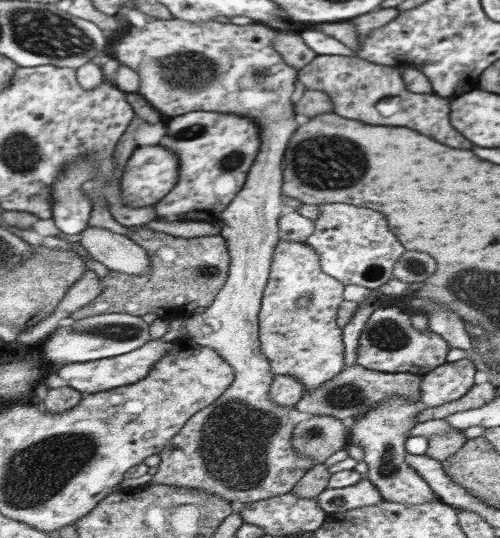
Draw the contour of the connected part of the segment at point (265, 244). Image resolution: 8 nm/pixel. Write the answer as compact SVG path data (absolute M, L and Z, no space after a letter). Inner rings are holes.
M153 18L152 21L146 23L143 27L135 27L128 24L128 29L112 43L112 55L114 59L120 63L122 66L129 67L133 69L139 77L139 83L142 83L142 87L139 87L137 91L138 94L143 96L143 98L156 110L165 116L174 117L177 115L182 115L188 113L188 111L218 111L225 113L235 113L244 117L251 117L254 123L257 123L257 127L260 131L260 149L257 151L256 158L252 165L249 167L248 174L244 179L244 185L241 190L238 191L236 197L233 199L224 211L222 211L220 216L220 232L219 236L225 240L225 244L228 245L229 252L229 272L228 278L225 280L224 285L220 290L217 291L216 297L213 302L206 307L203 313L191 313L183 318L185 336L190 338L198 347L210 347L212 351L216 352L223 360L226 360L227 364L233 368L233 383L228 387L228 389L221 395L216 401L209 403L208 406L203 407L200 411L197 411L176 434L173 435L172 441L160 450L157 455L160 458L160 462L157 465L157 471L152 477L152 482L155 484L162 484L166 486L177 486L194 488L200 491L210 492L216 496L228 499L233 503L238 503L239 505L247 504L250 502L257 502L261 499L273 498L277 495L282 495L288 493L292 490L292 487L299 481L299 479L308 471L312 466L315 465L315 461L307 458L306 456L301 456L291 444L291 433L293 433L293 427L295 426L290 418L288 418L288 408L279 406L275 404L270 397L270 387L273 381L274 375L271 372L271 367L269 360L266 355L261 352L261 343L258 341L259 327L257 323L257 314L260 313L260 303L261 295L264 293L265 286L268 285L269 278L269 265L273 261L273 249L278 243L278 234L280 234L280 229L277 227L278 219L280 219L281 211L281 186L283 183L283 162L285 155L286 146L289 143L289 139L292 137L292 131L297 129L297 124L294 122L294 104L290 102L290 95L294 91L294 81L299 77L300 73L296 73L296 68L292 69L290 65L286 65L280 55L272 47L272 39L276 37L276 31L272 31L270 27L266 25L260 25L260 23L250 23L250 25L234 25L233 23L219 23L214 20L203 21L203 22L189 22L183 19L170 18L170 19L156 19ZM216 91L222 91L222 99L220 97L212 97L216 95Z

